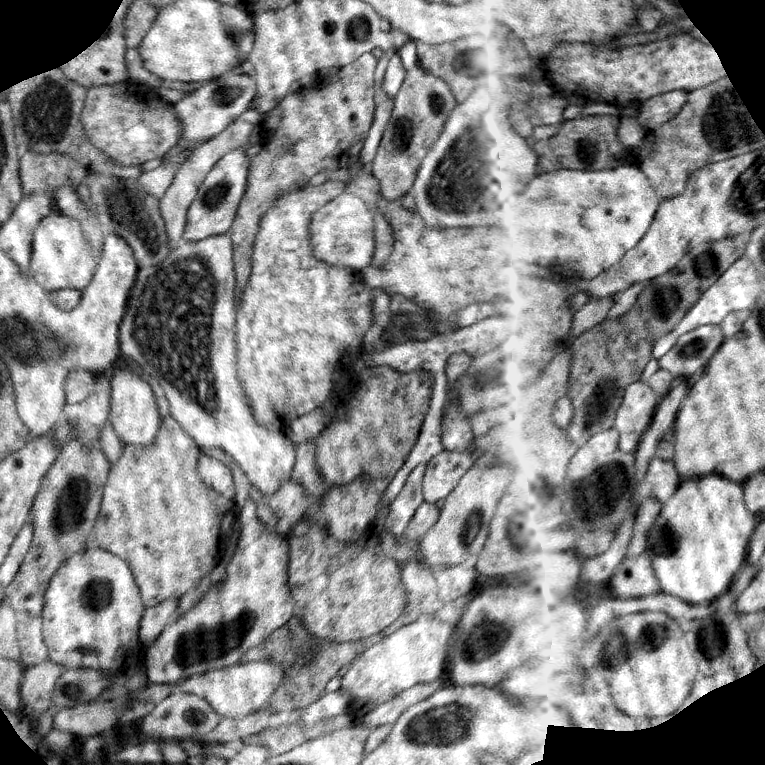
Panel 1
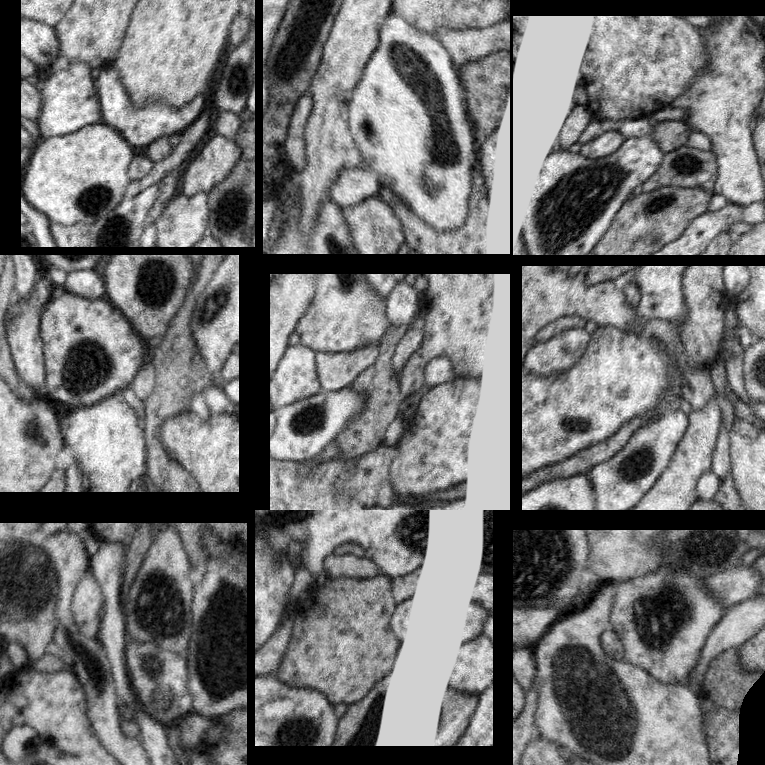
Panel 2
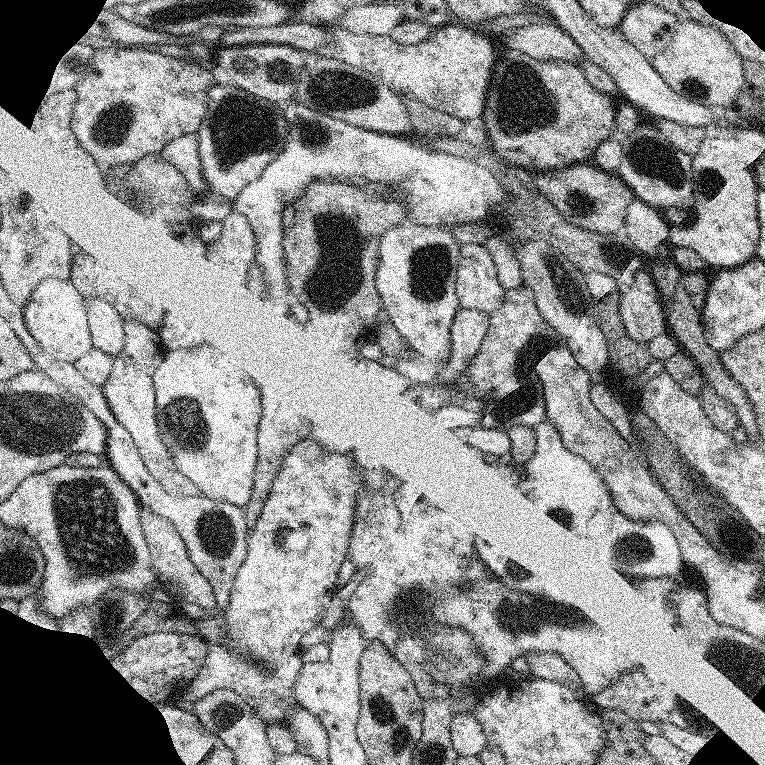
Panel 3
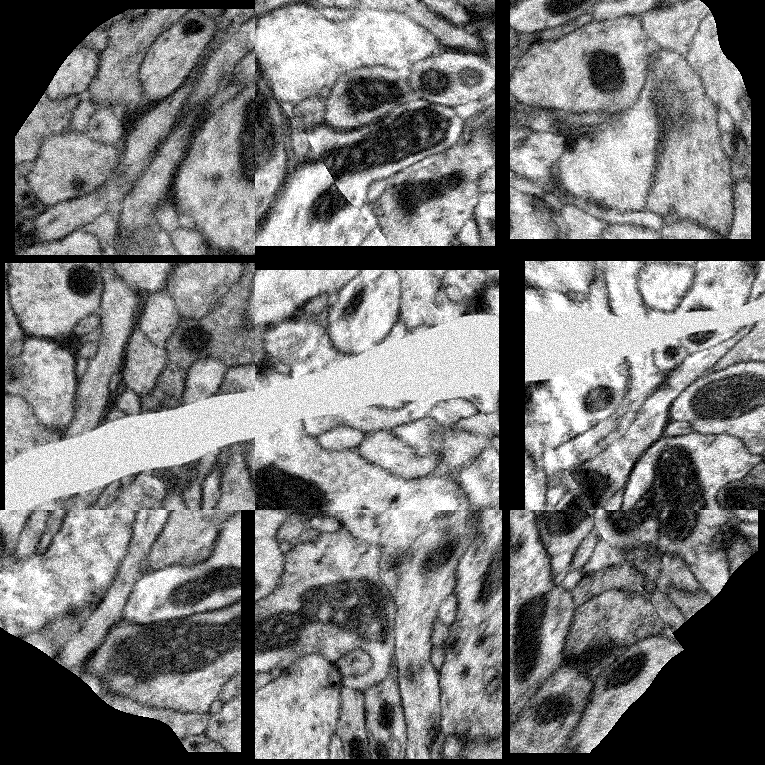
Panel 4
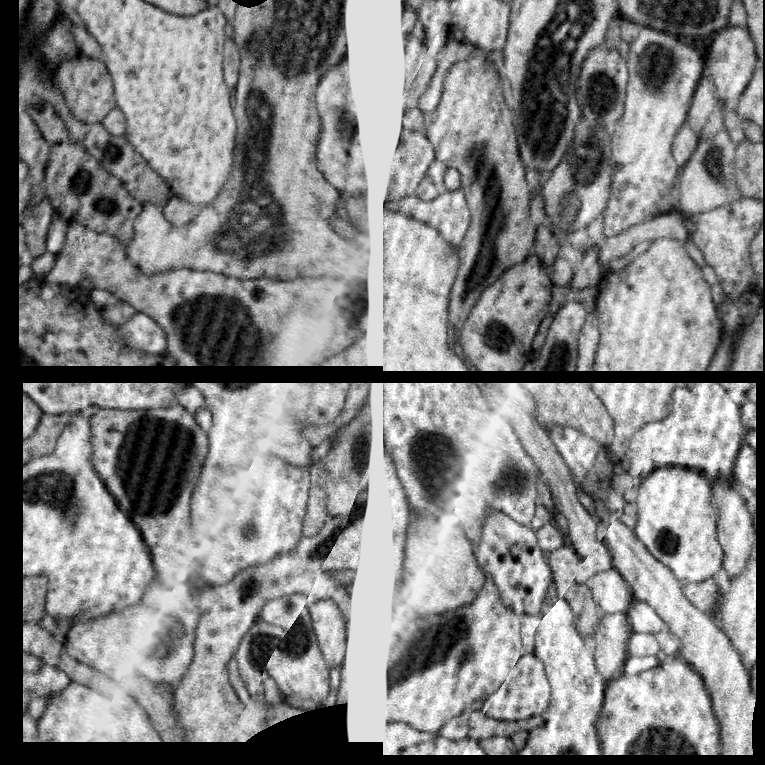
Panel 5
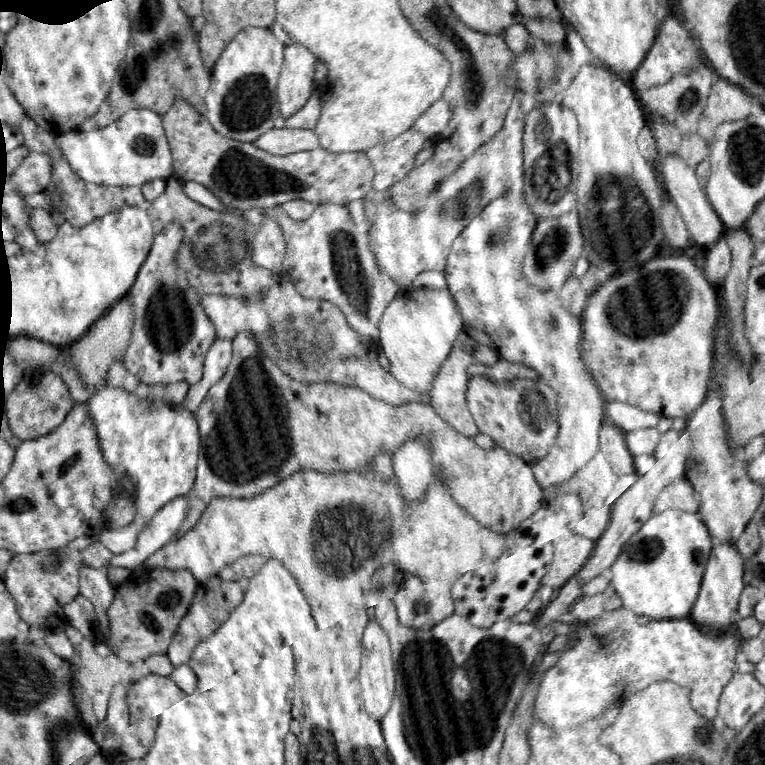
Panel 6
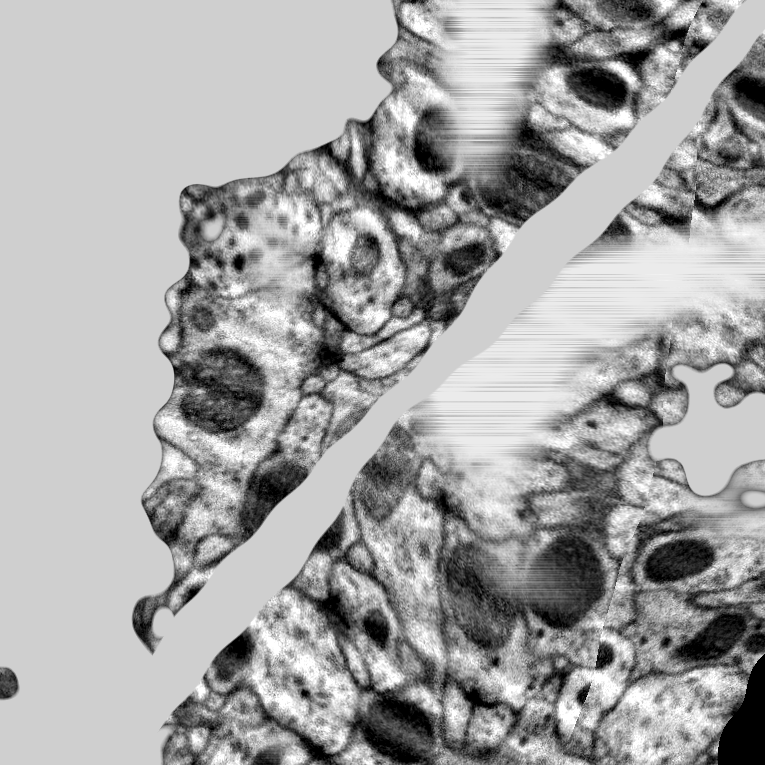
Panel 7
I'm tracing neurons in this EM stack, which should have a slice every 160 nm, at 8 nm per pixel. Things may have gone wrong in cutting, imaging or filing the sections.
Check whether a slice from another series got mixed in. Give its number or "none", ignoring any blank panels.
none

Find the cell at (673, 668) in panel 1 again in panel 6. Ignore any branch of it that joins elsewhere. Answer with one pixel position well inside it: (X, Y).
(728, 499)

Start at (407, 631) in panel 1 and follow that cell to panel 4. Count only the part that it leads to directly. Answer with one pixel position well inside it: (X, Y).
(300, 46)

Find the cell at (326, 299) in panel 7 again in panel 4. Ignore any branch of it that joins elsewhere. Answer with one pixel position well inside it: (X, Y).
(306, 345)

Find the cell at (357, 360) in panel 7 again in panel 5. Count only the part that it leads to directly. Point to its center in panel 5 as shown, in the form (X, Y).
(470, 13)

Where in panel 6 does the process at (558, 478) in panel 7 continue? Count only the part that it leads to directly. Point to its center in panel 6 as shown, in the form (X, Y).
(325, 257)

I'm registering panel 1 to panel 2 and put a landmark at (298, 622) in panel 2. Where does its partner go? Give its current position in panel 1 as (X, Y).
(186, 564)

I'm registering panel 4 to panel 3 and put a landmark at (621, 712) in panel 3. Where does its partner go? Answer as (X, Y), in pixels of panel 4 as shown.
(186, 727)

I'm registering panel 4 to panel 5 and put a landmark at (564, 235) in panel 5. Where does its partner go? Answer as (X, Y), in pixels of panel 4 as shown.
(474, 78)

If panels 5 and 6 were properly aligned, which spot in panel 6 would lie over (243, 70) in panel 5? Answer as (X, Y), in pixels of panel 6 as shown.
(306, 741)

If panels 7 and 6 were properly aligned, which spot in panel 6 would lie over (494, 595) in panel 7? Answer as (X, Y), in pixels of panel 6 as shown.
(222, 237)

